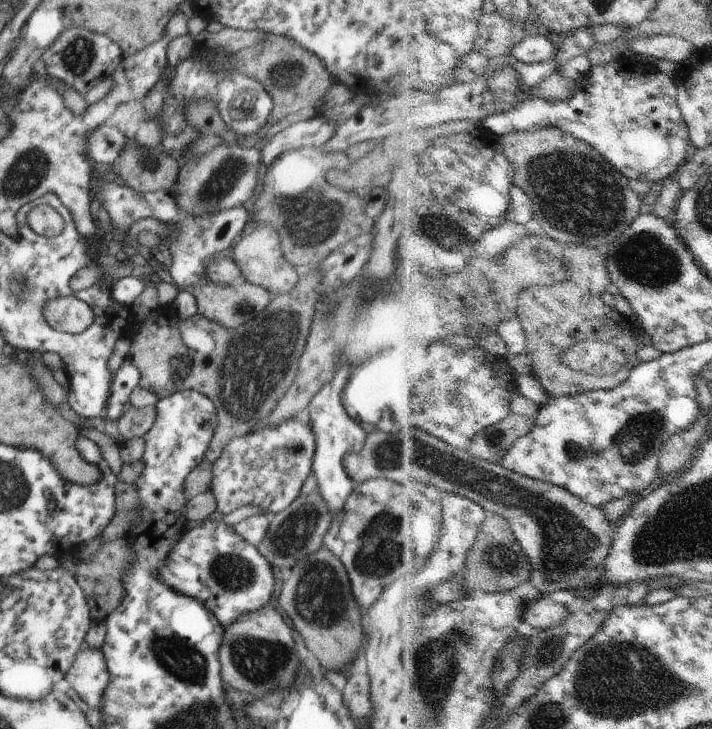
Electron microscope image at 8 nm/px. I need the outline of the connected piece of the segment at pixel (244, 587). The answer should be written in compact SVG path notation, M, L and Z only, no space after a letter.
M206 518L202 525L192 528L180 537L178 546L170 550L166 562L162 562L162 566L156 570L156 578L162 584L170 586L172 590L202 602L222 626L230 626L232 622L236 622L240 614L268 606L275 590L274 574L270 562L266 562L266 558L256 550L256 547L246 543L232 526L210 518Z

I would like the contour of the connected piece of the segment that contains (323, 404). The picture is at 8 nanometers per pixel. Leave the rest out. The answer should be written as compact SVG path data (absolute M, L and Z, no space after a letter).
M340 364L336 368L332 380L324 384L322 390L310 400L306 413L316 438L316 450L311 463L312 475L318 484L318 494L328 504L333 519L339 519L346 500L356 486L350 476L347 476L342 458L350 452L362 450L366 438L366 432L350 417L342 402L342 394L350 376L348 370L350 370L348 364Z

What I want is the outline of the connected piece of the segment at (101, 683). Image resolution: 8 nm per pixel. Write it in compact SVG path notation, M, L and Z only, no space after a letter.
M84 644L64 680L90 709L102 710L102 696L110 682L110 672L102 650L87 648Z

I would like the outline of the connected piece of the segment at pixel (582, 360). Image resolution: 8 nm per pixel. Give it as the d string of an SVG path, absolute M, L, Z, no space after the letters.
M580 342L564 354L564 364L592 375L612 375L626 368L628 354L614 343Z

